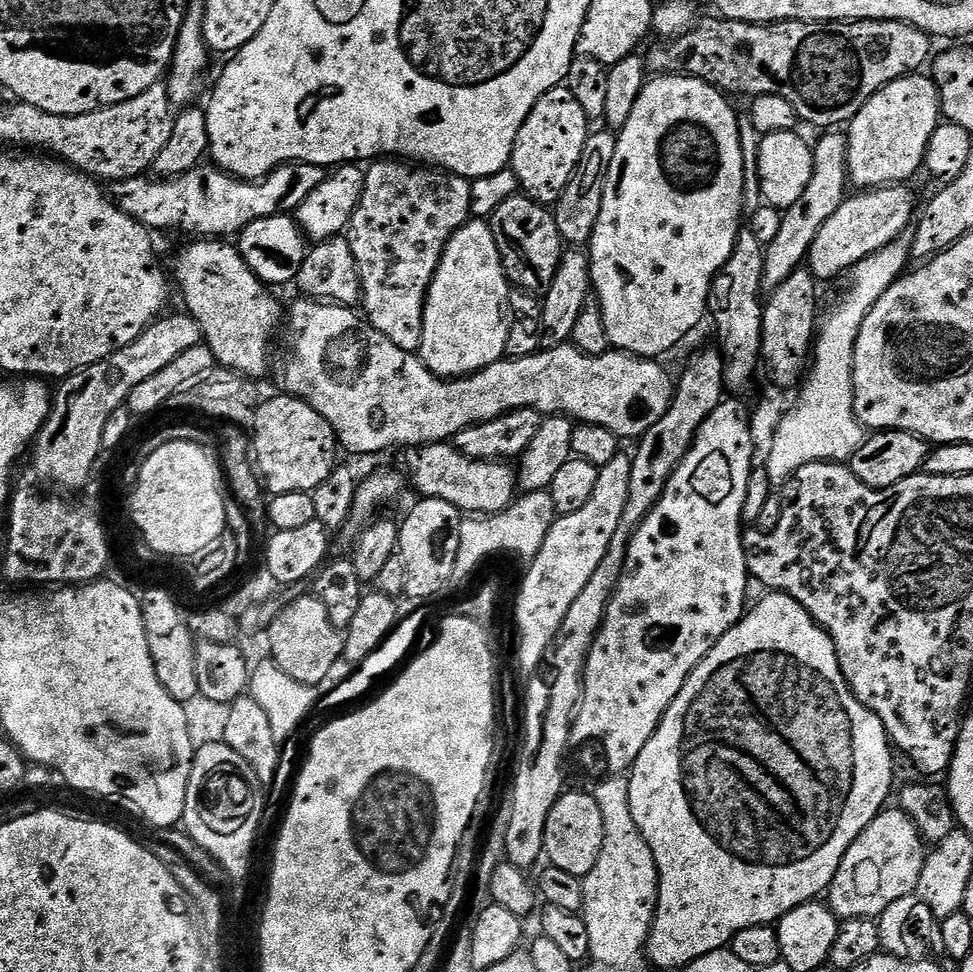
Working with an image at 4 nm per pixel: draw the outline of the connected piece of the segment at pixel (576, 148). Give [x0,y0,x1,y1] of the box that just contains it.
[510,86,590,206]

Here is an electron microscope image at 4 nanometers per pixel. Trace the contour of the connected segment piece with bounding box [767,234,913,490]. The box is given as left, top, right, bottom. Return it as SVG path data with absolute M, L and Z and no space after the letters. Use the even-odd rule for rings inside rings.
M902 234L882 250L862 258L862 262L851 268L847 277L848 289L841 294L840 301L825 316L823 313L815 329L810 371L803 381L797 404L782 418L774 436L774 447L767 464L773 489L780 490L784 483L785 487L797 470L807 464L851 461L854 453L864 444L866 429L854 410L852 351L856 348L862 322L866 322L878 298L882 298L882 294L886 294L886 290L890 290L890 286L905 275L908 260L912 257L912 236Z

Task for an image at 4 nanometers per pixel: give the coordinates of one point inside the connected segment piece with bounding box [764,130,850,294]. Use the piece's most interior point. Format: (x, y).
(829, 179)

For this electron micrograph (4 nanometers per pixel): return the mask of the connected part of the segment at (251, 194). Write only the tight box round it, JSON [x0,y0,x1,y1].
[110,163,330,238]

